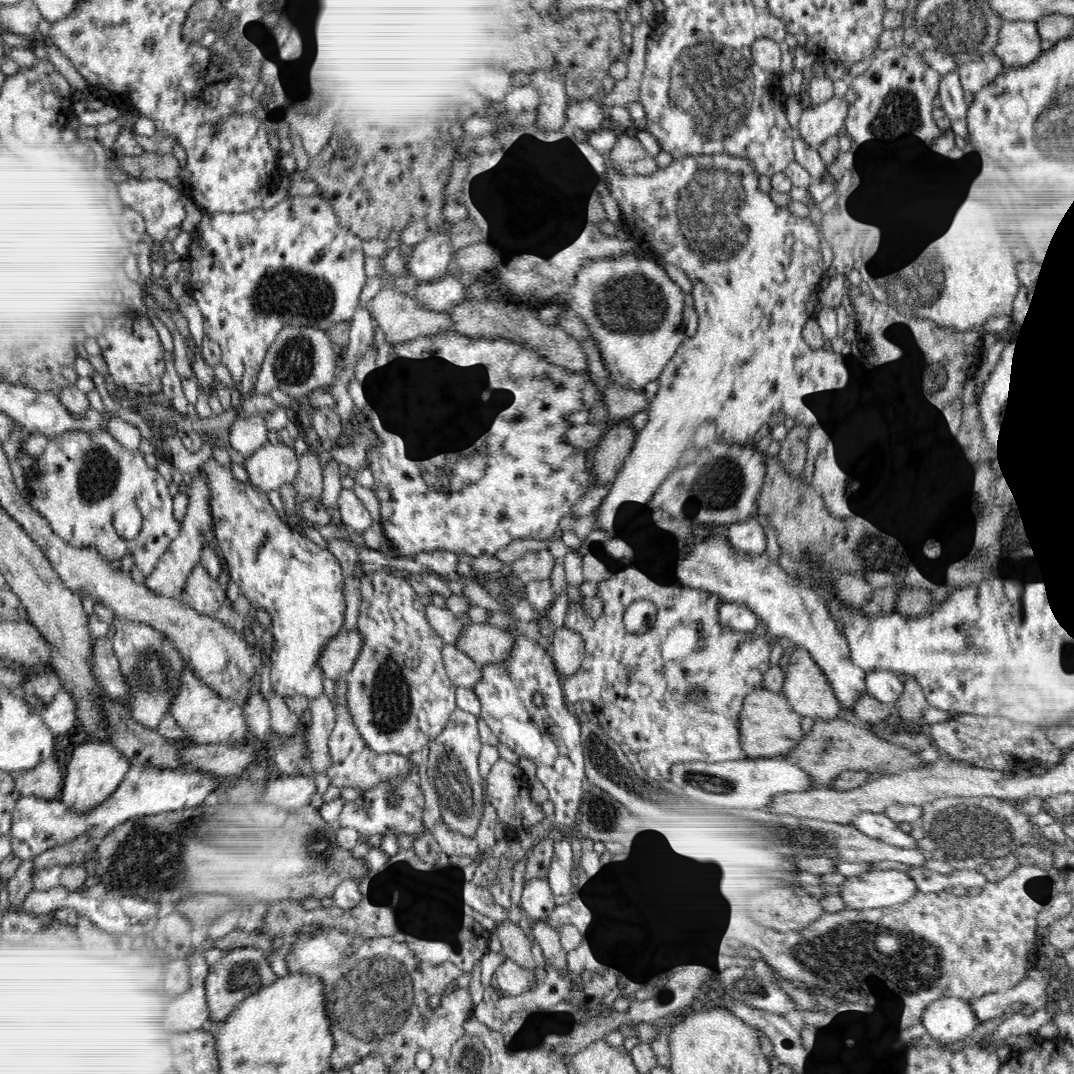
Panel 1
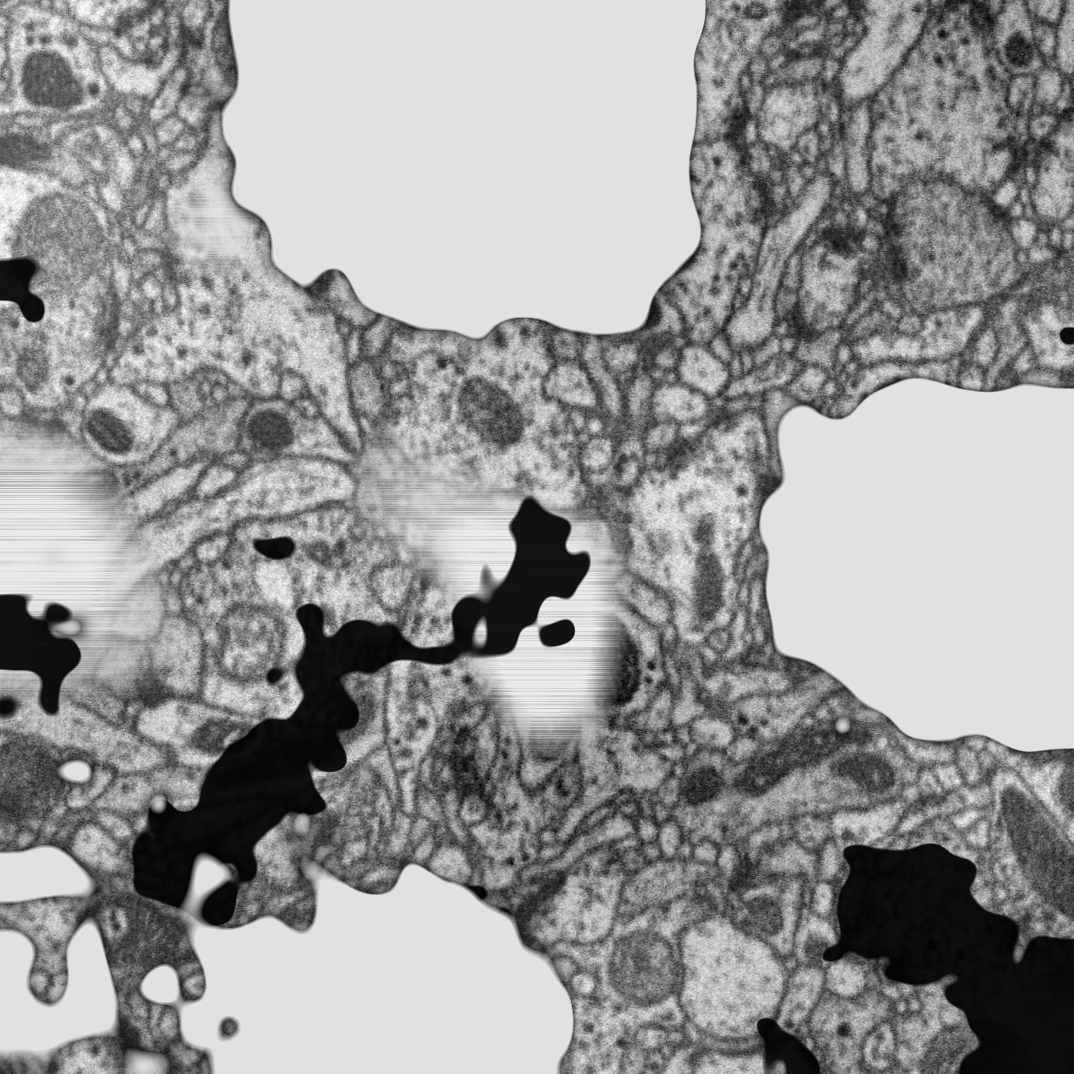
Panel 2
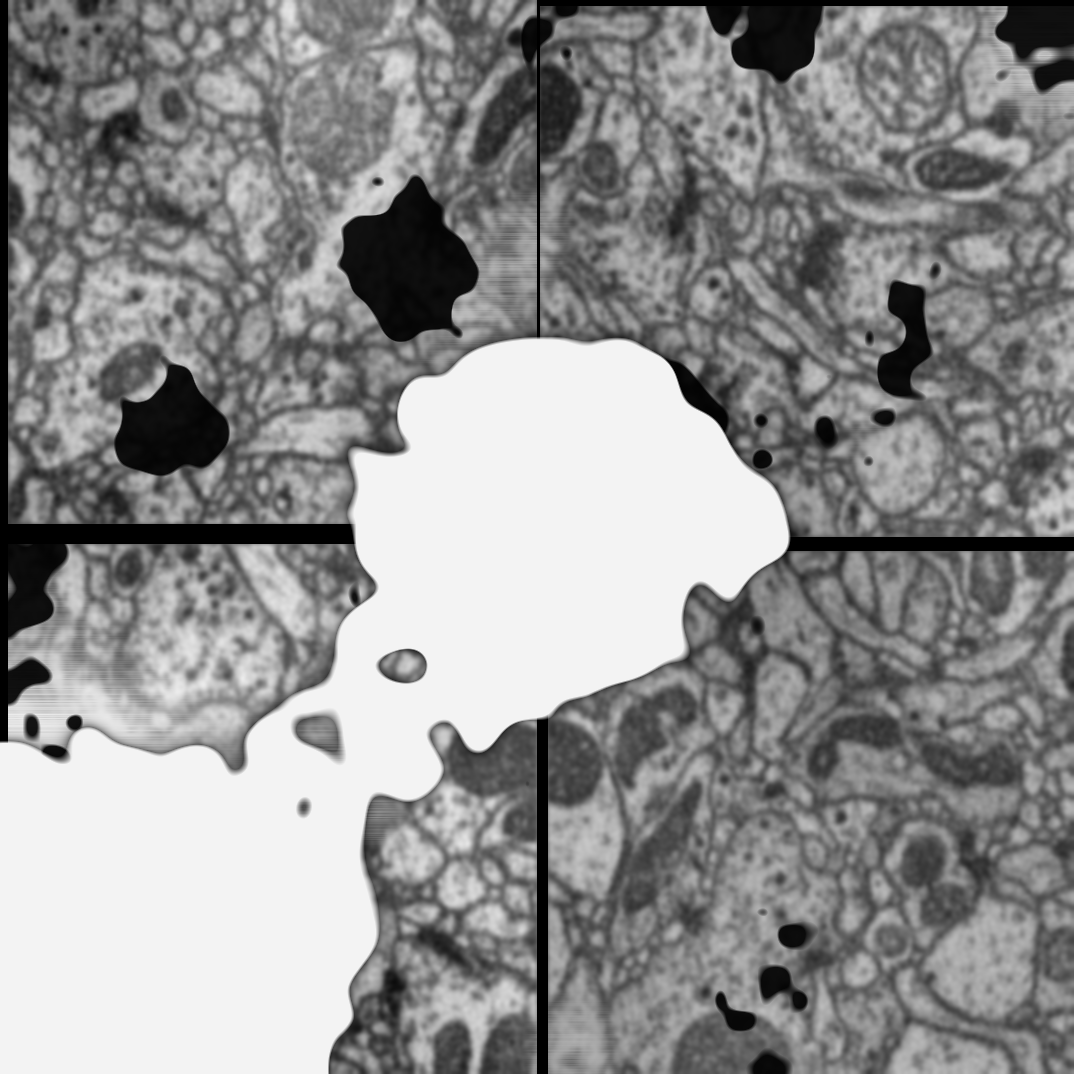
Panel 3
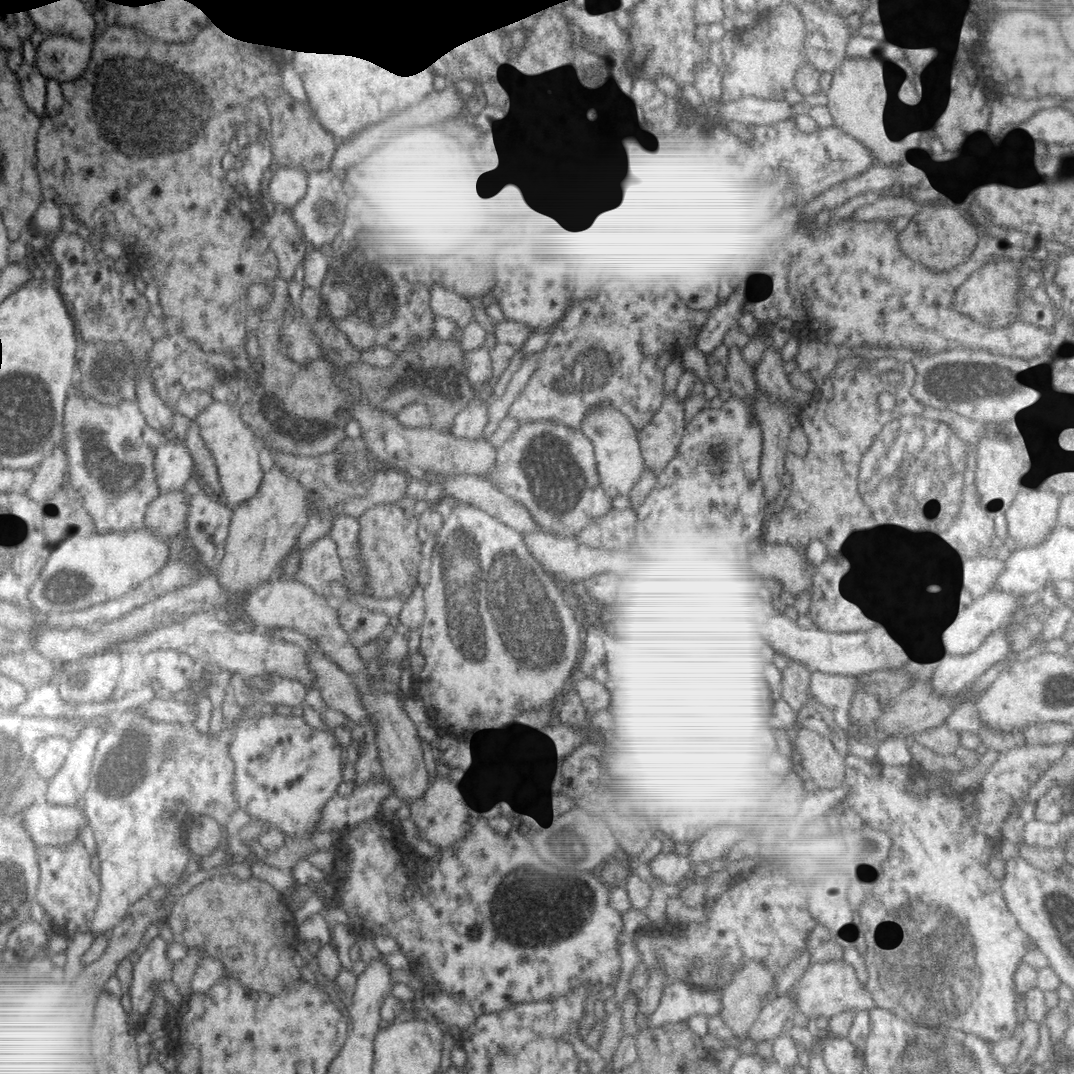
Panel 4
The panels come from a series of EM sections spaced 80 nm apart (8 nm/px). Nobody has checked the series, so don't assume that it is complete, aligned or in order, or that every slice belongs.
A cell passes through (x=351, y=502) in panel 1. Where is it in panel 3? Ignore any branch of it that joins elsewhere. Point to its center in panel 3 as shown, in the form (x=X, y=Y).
(x=28, y=411)

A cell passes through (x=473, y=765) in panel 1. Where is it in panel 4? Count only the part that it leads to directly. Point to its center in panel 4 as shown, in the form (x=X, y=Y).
(x=618, y=461)

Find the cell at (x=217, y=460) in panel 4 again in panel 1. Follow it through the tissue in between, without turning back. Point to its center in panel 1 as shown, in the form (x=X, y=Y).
(x=93, y=774)

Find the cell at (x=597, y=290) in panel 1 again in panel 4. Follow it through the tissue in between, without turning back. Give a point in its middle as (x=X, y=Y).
(x=829, y=906)

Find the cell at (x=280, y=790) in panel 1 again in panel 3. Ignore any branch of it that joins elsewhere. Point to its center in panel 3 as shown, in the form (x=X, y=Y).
(x=1003, y=717)

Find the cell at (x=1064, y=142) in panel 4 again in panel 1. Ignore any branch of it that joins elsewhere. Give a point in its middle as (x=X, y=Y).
(x=948, y=1019)

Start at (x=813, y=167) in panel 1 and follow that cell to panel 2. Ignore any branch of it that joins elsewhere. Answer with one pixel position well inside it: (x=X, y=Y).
(x=165, y=105)

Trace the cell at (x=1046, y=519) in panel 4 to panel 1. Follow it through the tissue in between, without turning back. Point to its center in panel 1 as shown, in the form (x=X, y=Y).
(x=806, y=690)

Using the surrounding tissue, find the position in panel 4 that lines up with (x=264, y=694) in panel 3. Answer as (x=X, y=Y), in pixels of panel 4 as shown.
(x=310, y=993)

